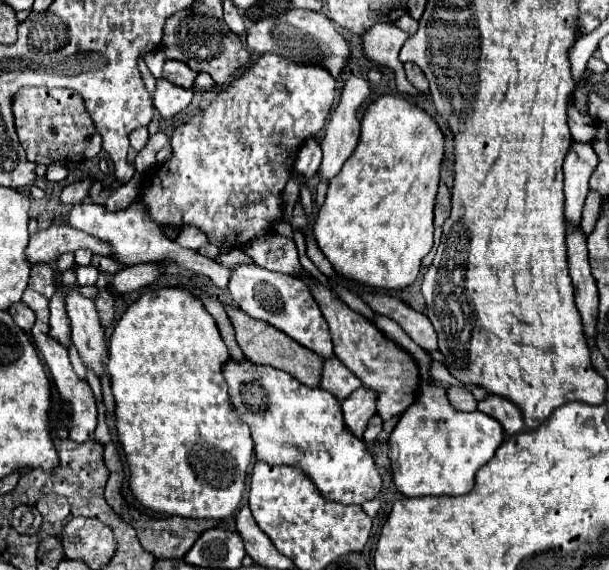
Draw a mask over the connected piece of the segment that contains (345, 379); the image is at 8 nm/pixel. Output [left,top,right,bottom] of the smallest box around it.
[321,357,361,401]

